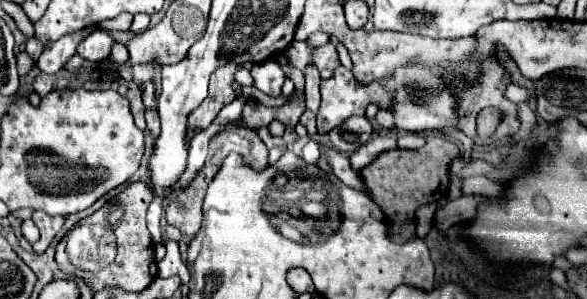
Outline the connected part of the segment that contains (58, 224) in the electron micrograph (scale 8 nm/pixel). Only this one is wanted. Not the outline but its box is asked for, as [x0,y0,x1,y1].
[32,211,66,253]

